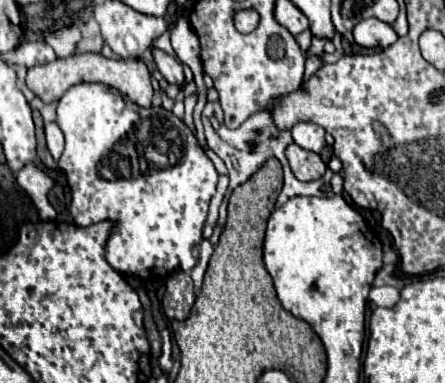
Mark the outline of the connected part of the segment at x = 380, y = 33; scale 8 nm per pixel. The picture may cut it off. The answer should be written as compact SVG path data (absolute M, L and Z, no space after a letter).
M365 19L363 23L357 23L353 29L353 37L357 45L367 49L387 49L399 39L393 27L379 19Z

